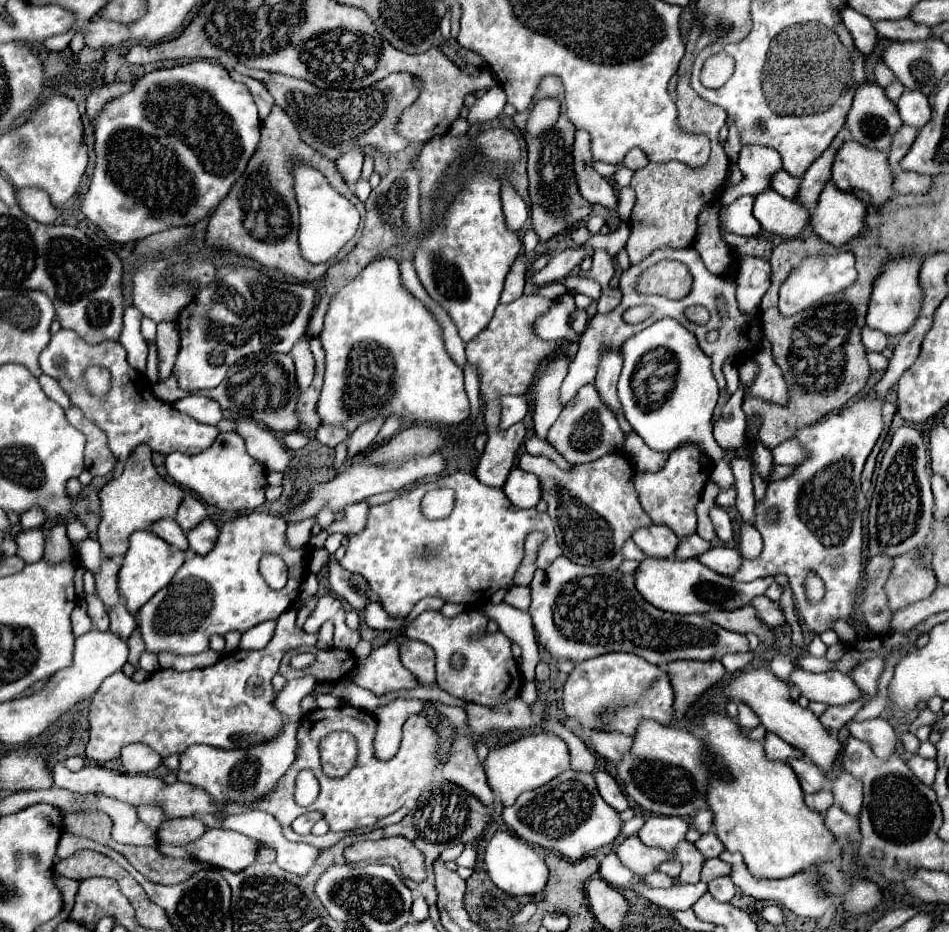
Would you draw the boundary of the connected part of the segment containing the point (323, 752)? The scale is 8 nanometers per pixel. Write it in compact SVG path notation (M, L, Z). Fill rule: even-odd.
M330 733L320 741L320 757L326 775L342 777L356 763L356 739L350 733Z

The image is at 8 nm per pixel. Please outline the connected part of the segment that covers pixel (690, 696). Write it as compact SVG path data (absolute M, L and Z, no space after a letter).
M672 661L666 665L670 685L676 693L674 711L680 719L684 711L714 683L718 683L726 669L720 661Z

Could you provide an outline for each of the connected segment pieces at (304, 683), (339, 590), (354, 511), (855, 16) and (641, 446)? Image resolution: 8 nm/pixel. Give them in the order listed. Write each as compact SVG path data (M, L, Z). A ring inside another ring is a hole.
M304 677L296 681L288 681L282 691L276 693L274 705L280 709L280 713L299 726L302 719L300 703L306 695L314 691L314 677Z
M332 559L328 563L328 571L330 571L330 587L332 591L342 597L344 601L348 601L352 605L352 609L362 611L364 605L368 603L368 595L366 595L366 579L362 575L354 575L350 571L346 571L336 559Z
M354 503L354 505L348 505L348 507L344 509L342 521L332 523L330 529L328 529L328 533L332 533L332 531L342 533L342 535L358 533L360 529L364 529L366 513L368 513L368 505L366 505L366 503Z
M844 7L844 9L840 11L840 19L842 19L842 23L846 25L846 29L850 31L850 35L852 35L852 39L854 39L854 45L856 45L862 53L866 53L866 55L872 53L872 49L874 49L874 45L876 45L876 39L878 39L876 31L874 31L874 27L872 27L872 21L870 21L866 15L854 11L852 7Z
M634 431L624 437L624 453L630 457L636 471L660 471L668 459L668 453L650 449Z

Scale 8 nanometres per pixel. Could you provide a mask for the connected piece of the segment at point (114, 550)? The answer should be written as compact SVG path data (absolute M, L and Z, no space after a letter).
M138 445L128 457L122 475L112 477L98 493L102 509L102 519L98 525L98 543L102 545L104 557L124 557L124 553L128 551L130 535L134 531L148 529L158 519L174 517L180 501L186 495L180 487L168 483L156 473L150 455L152 451L148 445Z

